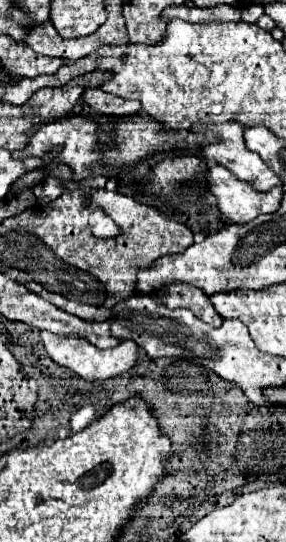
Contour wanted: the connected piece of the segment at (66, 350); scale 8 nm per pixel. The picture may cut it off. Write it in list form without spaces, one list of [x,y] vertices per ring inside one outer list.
[[[41,331],[41,339],[45,345],[45,351],[49,353],[49,357],[61,365],[67,367],[71,371],[75,371],[81,379],[85,381],[97,381],[97,379],[111,379],[111,377],[119,377],[123,373],[127,373],[135,361],[137,361],[137,345],[133,341],[121,341],[121,345],[111,347],[111,349],[97,349],[95,345],[87,345],[87,341],[81,341],[81,337],[59,337],[53,335],[49,331]]]

